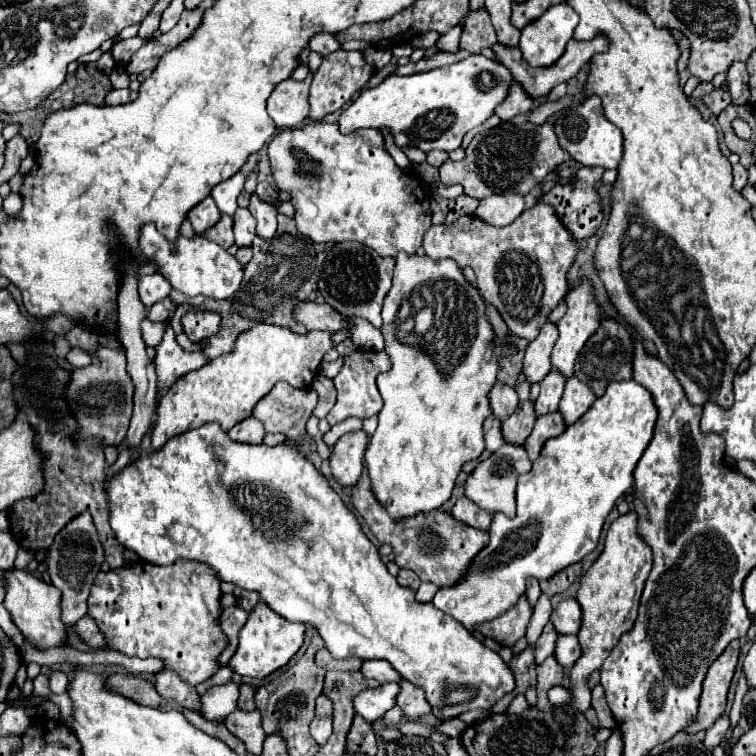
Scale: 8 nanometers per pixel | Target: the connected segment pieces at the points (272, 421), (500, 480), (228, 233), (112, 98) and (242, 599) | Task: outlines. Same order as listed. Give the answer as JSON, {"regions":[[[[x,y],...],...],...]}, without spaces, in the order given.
{"regions":[[[[277,383],[267,397],[263,397],[253,417],[261,419],[267,433],[283,433],[295,445],[301,445],[307,431],[305,423],[317,405],[317,391],[311,387],[295,389],[287,383]]],[[[505,443],[501,449],[491,453],[491,457],[481,461],[473,469],[473,473],[465,481],[465,495],[489,513],[501,511],[507,517],[515,517],[515,483],[517,483],[517,475],[527,473],[529,469],[531,469],[531,459],[529,459],[525,447],[519,445],[519,443]]],[[[221,215],[221,219],[217,221],[217,225],[213,225],[211,229],[207,229],[203,233],[203,237],[219,243],[223,249],[229,249],[233,245],[233,217]]],[[[115,89],[107,95],[107,105],[121,105],[121,103],[129,103],[131,101],[131,91],[129,89]]],[[[236,587],[232,594],[239,601],[239,605],[243,605],[247,611],[251,611],[259,601],[259,593],[255,593],[255,591],[244,591]]]]}

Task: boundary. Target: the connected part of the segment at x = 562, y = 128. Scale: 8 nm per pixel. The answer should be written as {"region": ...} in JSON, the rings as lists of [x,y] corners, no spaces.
{"region":[[[589,97],[585,103],[579,103],[573,109],[563,111],[555,121],[555,131],[561,147],[581,165],[603,167],[603,169],[619,167],[619,161],[623,157],[623,133],[619,127],[607,121],[599,97]]]}

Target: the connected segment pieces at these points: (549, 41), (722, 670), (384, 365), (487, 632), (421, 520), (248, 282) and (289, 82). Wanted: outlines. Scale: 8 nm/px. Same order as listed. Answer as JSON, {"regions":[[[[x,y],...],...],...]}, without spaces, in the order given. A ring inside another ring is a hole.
{"regions":[[[[559,3],[547,9],[539,21],[521,31],[519,49],[531,67],[553,65],[565,51],[567,41],[579,23],[579,15],[567,5]]],[[[739,639],[731,641],[729,647],[721,657],[713,661],[713,665],[707,671],[707,677],[703,681],[703,693],[699,703],[699,715],[697,721],[693,721],[687,727],[687,733],[697,733],[701,729],[709,729],[715,719],[719,719],[725,711],[727,703],[727,691],[733,679],[733,671],[739,659]]],[[[355,349],[351,355],[345,357],[341,371],[337,373],[337,377],[333,379],[335,387],[337,387],[337,403],[335,407],[329,411],[327,421],[331,425],[345,421],[347,417],[359,417],[359,419],[367,419],[371,415],[377,415],[383,407],[383,399],[377,391],[375,379],[379,373],[387,371],[391,367],[389,357],[385,351],[363,351],[363,349]]],[[[523,595],[513,609],[503,613],[499,619],[493,619],[493,621],[485,623],[479,631],[485,637],[491,637],[491,639],[499,641],[501,645],[513,647],[521,637],[525,637],[531,613],[533,613],[533,609],[529,607],[527,597]]],[[[363,467],[363,475],[359,483],[351,487],[351,503],[355,505],[357,513],[365,519],[373,535],[381,543],[389,543],[393,547],[393,557],[399,567],[415,571],[421,581],[431,581],[437,587],[455,585],[463,577],[471,559],[487,543],[487,531],[463,525],[461,521],[455,521],[455,517],[443,509],[435,509],[431,513],[417,513],[415,517],[395,521],[383,509],[383,503],[373,495],[367,467]]],[[[279,215],[279,229],[271,241],[263,241],[261,237],[255,237],[253,241],[253,259],[245,267],[245,299],[243,297],[229,297],[223,301],[205,299],[203,311],[215,311],[221,315],[221,327],[217,335],[207,337],[207,345],[203,347],[203,353],[213,359],[217,355],[229,353],[233,347],[233,341],[239,333],[251,329],[257,323],[275,323],[285,325],[297,333],[305,333],[307,329],[293,321],[291,309],[299,301],[313,301],[315,299],[315,283],[319,281],[323,261],[327,251],[331,249],[331,243],[327,245],[313,245],[309,239],[301,237],[295,227],[295,219],[287,215]]],[[[309,73],[301,83],[293,79],[285,79],[273,89],[267,101],[267,111],[277,127],[295,127],[307,119],[309,115],[307,97],[312,78],[313,75]]]]}

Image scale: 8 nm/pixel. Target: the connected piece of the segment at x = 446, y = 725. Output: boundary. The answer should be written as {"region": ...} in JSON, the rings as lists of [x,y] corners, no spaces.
{"region":[[[457,717],[445,722],[441,722],[435,726],[434,730],[435,732],[446,734],[452,738],[459,738],[466,728],[467,725]]]}

